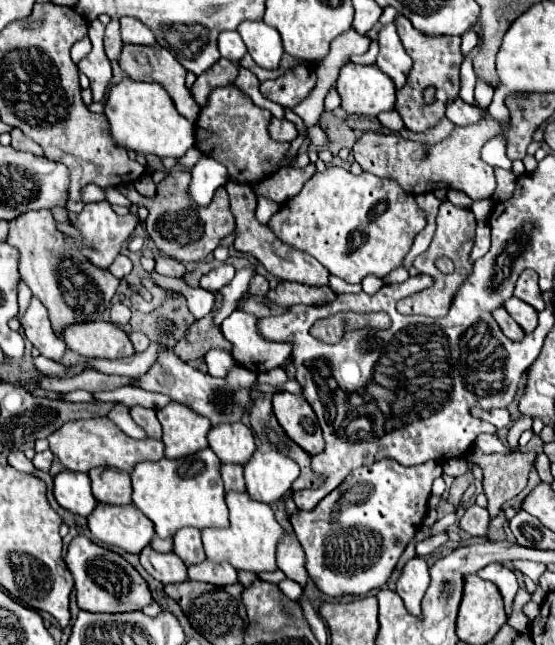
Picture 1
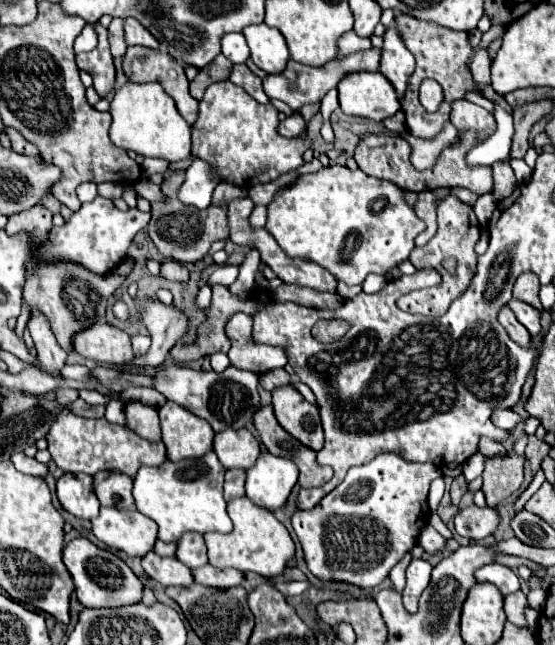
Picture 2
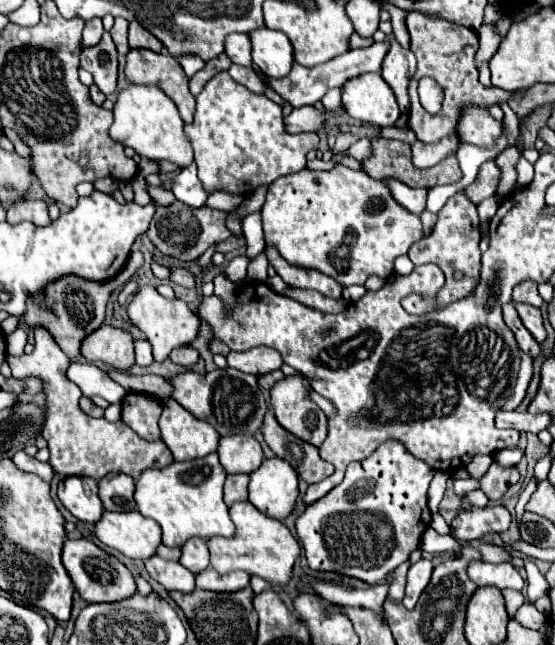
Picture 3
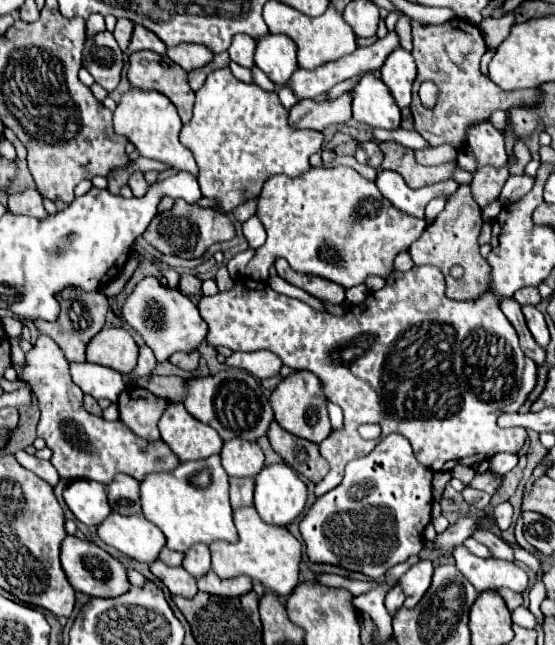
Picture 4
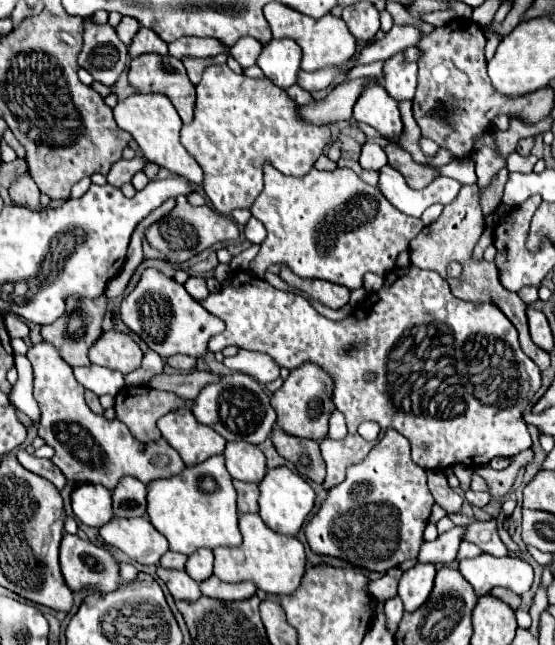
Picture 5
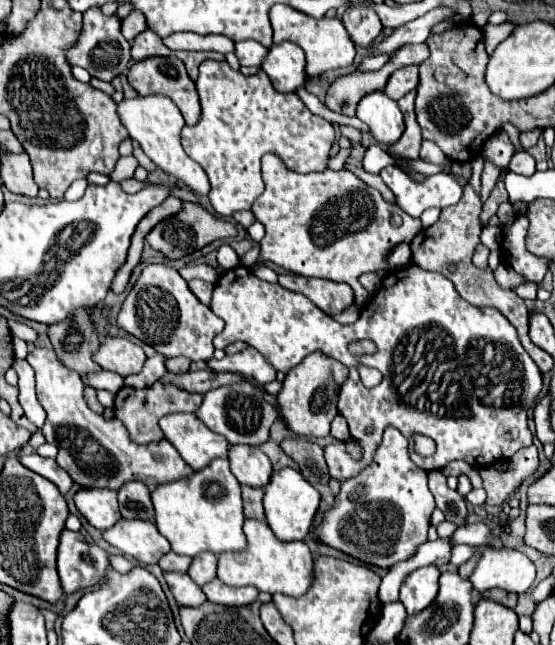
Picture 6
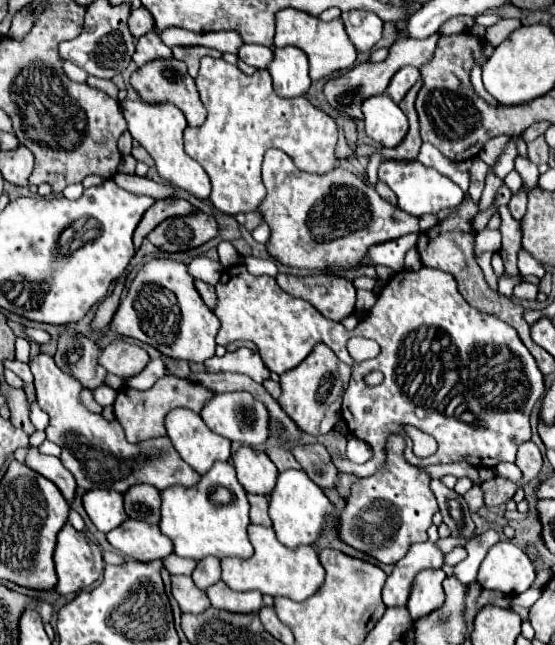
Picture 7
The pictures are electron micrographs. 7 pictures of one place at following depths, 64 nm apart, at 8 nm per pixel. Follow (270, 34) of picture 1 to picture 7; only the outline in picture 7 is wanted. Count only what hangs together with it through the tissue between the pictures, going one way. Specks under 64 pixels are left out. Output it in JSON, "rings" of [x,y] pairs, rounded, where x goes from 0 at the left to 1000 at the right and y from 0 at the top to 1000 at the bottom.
{"rings":[[[515,71],[515,78],[494,78],[494,99],[483,102],[494,124],[494,140],[508,152],[548,149],[562,130],[555,118],[555,96],[544,78]]]}

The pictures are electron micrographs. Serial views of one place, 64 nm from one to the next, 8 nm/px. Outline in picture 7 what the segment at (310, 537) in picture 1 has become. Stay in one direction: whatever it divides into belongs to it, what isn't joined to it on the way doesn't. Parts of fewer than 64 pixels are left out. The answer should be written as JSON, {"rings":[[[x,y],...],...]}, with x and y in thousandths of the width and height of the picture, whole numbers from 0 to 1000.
{"rings":[[[710,673],[699,682],[699,716],[681,735],[652,741],[634,753],[623,788],[613,797],[613,831],[631,847],[681,865],[692,874],[714,874],[746,840],[768,840],[768,822],[789,794],[789,778],[775,760],[775,738],[735,719],[724,707],[728,679]]]}

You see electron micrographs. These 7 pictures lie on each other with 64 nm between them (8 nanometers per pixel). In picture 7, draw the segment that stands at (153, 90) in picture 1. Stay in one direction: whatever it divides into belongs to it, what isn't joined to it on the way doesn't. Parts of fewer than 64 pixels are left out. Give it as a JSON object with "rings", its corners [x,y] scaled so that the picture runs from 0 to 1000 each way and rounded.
{"rings":[[[223,155],[216,158],[216,167],[231,189],[231,202],[238,214],[249,217],[267,233],[267,239],[277,245],[288,276],[295,276],[321,295],[346,301],[350,307],[371,310],[378,304],[378,276],[368,267],[368,260],[332,236],[328,208],[339,195],[332,177],[314,161],[263,161],[256,155],[245,155],[245,158]]]}

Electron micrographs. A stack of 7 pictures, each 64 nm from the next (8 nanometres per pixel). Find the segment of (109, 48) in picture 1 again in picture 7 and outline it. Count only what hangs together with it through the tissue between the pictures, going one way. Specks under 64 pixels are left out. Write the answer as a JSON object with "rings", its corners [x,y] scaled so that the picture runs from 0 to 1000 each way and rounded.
{"rings":[[[259,9],[238,16],[238,22],[234,22],[234,50],[241,53],[241,59],[252,59],[252,56],[259,56],[274,47],[277,47],[277,28],[270,25],[270,19]]]}

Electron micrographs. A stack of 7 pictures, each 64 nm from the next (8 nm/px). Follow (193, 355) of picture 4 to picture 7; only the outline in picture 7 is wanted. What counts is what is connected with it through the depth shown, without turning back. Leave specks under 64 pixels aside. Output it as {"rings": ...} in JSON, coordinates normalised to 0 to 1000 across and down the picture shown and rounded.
{"rings":[[[299,558],[299,574],[306,577],[306,580],[314,580],[314,583],[328,583],[328,586],[335,586],[339,580],[342,580],[342,567],[339,567],[339,561],[335,558]]]}

